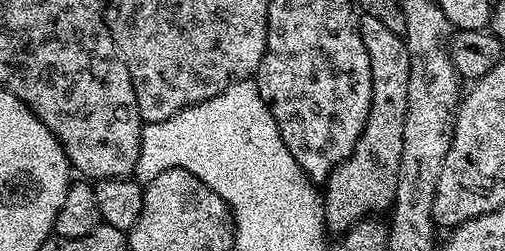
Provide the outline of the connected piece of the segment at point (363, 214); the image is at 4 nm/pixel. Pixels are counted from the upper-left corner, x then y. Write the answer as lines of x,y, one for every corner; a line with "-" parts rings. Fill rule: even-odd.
359,16
358,26
368,51
372,67
372,107
368,119
352,155
336,166
326,178
324,188
325,228
334,235
341,235
351,229
355,223
371,215
382,215
393,206
396,195
396,179
400,171
400,155
404,151
404,119
408,111
408,51
406,42
401,36
393,34
384,27
380,20

